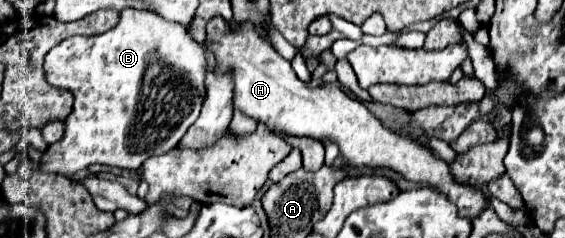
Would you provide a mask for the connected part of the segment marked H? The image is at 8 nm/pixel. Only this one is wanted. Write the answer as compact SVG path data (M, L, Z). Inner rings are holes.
M213 18L209 24L207 24L207 34L209 34L209 40L205 42L215 58L217 58L217 74L223 74L227 72L227 68L233 70L233 80L235 80L235 96L233 96L233 104L235 108L239 108L243 114L255 118L257 122L265 124L269 130L273 130L275 134L279 132L285 132L289 136L309 136L309 138L317 138L317 140L323 140L323 138L331 138L333 142L337 142L339 146L339 152L341 156L345 158L345 162L349 166L369 166L369 168L391 168L395 172L399 172L401 176L405 176L407 180L411 182L417 182L417 184L429 184L429 186L435 186L437 190L443 190L451 202L455 202L461 210L461 214L467 214L471 216L473 220L481 214L481 210L485 208L485 198L479 190L471 188L471 186L463 186L463 184L457 184L453 180L453 176L449 174L447 170L447 164L445 160L441 160L433 150L429 150L427 146L415 142L411 136L405 136L405 134L395 134L391 128L383 126L381 120L377 116L373 116L359 100L347 96L339 86L335 84L317 84L315 88L311 84L305 84L297 78L295 70L291 68L291 62L287 62L283 56L279 56L279 52L269 44L265 42L263 38L259 38L259 34L255 34L255 28L253 26L241 26L237 28L235 24L227 24L223 22L221 18Z

